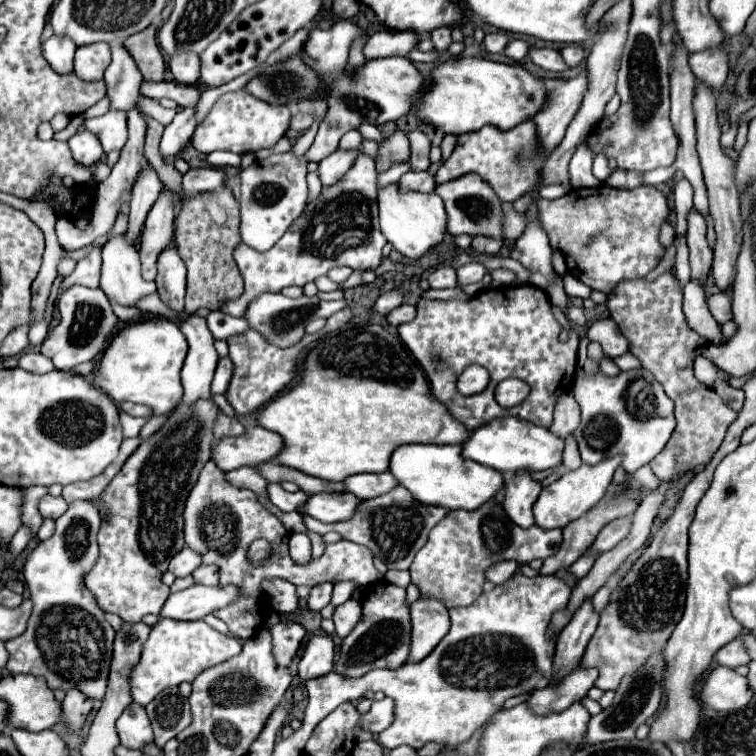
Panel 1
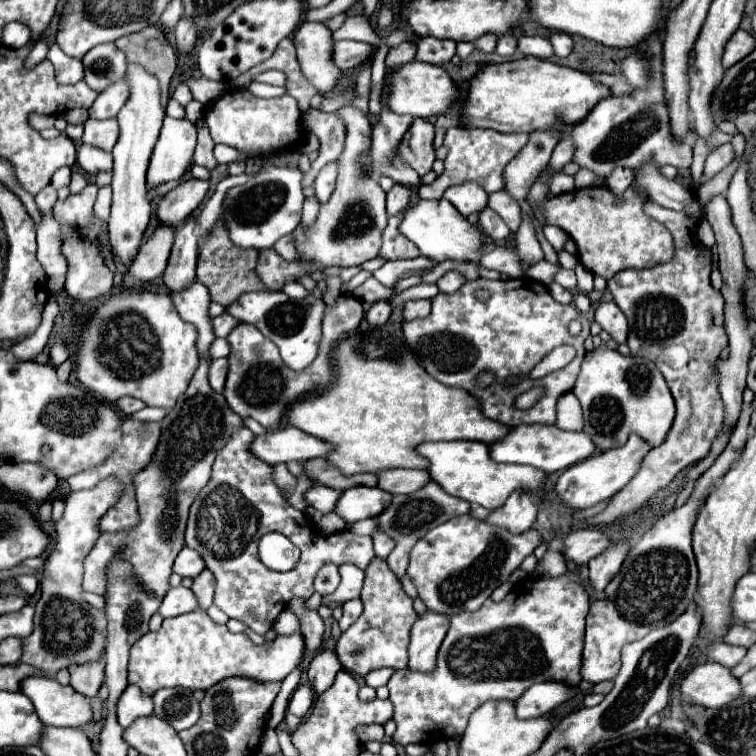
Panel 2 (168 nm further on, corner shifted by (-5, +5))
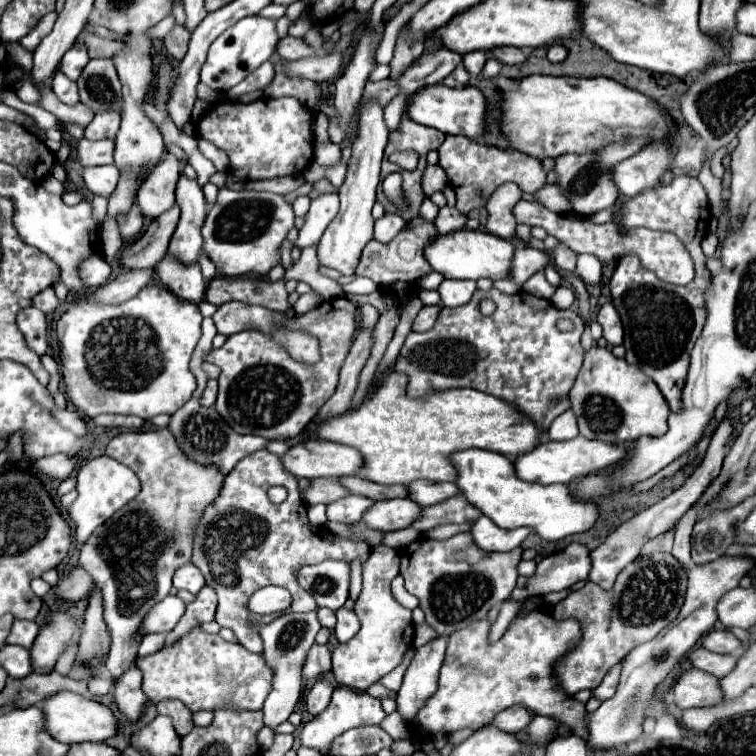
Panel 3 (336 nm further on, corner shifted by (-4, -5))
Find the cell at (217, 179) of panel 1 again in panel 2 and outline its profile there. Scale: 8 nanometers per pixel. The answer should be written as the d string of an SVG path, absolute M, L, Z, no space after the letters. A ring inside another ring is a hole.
M191 178L167 192L157 206L157 226L179 226L203 202L209 190L207 180Z

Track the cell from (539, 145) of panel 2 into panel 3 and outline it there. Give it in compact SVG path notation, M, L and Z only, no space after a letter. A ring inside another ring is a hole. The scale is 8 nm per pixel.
M504 182L494 190L490 196L486 210L488 210L488 224L486 230L498 238L510 240L516 236L516 218L514 218L514 206L522 200L522 190L514 182Z

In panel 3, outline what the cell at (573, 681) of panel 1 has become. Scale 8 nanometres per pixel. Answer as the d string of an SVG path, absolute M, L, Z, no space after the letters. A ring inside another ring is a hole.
M512 706L512 708L502 710L502 712L492 720L492 724L498 726L500 730L506 730L506 732L516 734L516 732L526 730L526 726L532 722L532 718L534 718L534 712L526 710L524 706Z

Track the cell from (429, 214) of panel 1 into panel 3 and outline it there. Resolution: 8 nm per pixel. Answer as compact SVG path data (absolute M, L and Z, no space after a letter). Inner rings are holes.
M466 228L450 234L438 234L424 246L424 258L428 260L428 264L444 278L454 278L454 280L508 278L512 254L514 254L514 244L510 240L502 240L490 232L466 230Z

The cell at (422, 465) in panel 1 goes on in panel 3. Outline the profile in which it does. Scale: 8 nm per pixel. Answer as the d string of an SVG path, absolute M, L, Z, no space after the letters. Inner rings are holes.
M472 448L450 454L450 462L456 468L454 484L458 486L460 494L500 528L512 530L528 526L540 538L556 542L570 534L590 530L598 518L598 508L590 502L576 500L568 486L542 486L536 482L520 480L514 474L512 462L502 454Z

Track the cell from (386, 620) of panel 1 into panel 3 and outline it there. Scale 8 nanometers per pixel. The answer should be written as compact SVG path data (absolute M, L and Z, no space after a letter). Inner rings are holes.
M388 546L372 548L370 558L364 562L362 592L354 604L354 612L360 618L362 628L352 640L348 640L346 644L338 644L338 648L332 652L332 672L340 686L352 690L366 690L382 676L392 672L398 664L402 664L406 652L412 648L412 612L400 606L390 594L390 582L398 576L398 568L400 556L394 548Z

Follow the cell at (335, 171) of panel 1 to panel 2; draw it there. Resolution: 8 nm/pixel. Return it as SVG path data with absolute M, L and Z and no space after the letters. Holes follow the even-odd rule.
M331 162L321 170L321 174L315 180L315 198L319 200L319 204L325 204L331 198L335 190L335 180L337 180L337 172L335 172L335 164Z

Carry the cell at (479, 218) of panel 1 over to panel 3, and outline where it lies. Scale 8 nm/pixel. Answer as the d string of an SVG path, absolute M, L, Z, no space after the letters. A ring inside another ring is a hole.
M442 206L438 216L436 216L436 220L434 220L434 226L438 228L438 232L448 234L452 230L462 230L466 226L466 220L468 220L468 216L460 214L456 208Z

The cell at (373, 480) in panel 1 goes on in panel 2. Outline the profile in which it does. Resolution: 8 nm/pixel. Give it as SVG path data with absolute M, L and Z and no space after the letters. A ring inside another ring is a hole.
M397 468L397 470L383 470L379 472L379 486L393 496L397 494L411 494L423 488L431 480L427 470L409 470L409 468Z

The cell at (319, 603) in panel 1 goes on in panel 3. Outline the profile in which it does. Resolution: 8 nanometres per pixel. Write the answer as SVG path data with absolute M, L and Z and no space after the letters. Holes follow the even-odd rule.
M324 560L314 566L302 566L296 578L318 606L338 610L348 600L348 574L348 562Z

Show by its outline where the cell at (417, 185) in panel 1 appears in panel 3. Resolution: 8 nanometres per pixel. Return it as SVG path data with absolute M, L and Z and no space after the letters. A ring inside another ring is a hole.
M386 212L382 218L376 220L374 240L378 240L378 242L390 242L404 226L406 226L406 220L402 216Z

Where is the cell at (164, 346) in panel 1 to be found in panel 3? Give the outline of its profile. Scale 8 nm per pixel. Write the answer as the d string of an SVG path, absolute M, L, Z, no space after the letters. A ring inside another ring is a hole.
M146 286L134 298L118 306L92 302L70 306L56 324L66 396L76 406L78 414L86 418L98 414L134 414L144 420L156 414L172 416L196 390L196 380L188 370L188 362L200 338L200 322L202 314L198 306L178 300L162 286Z

